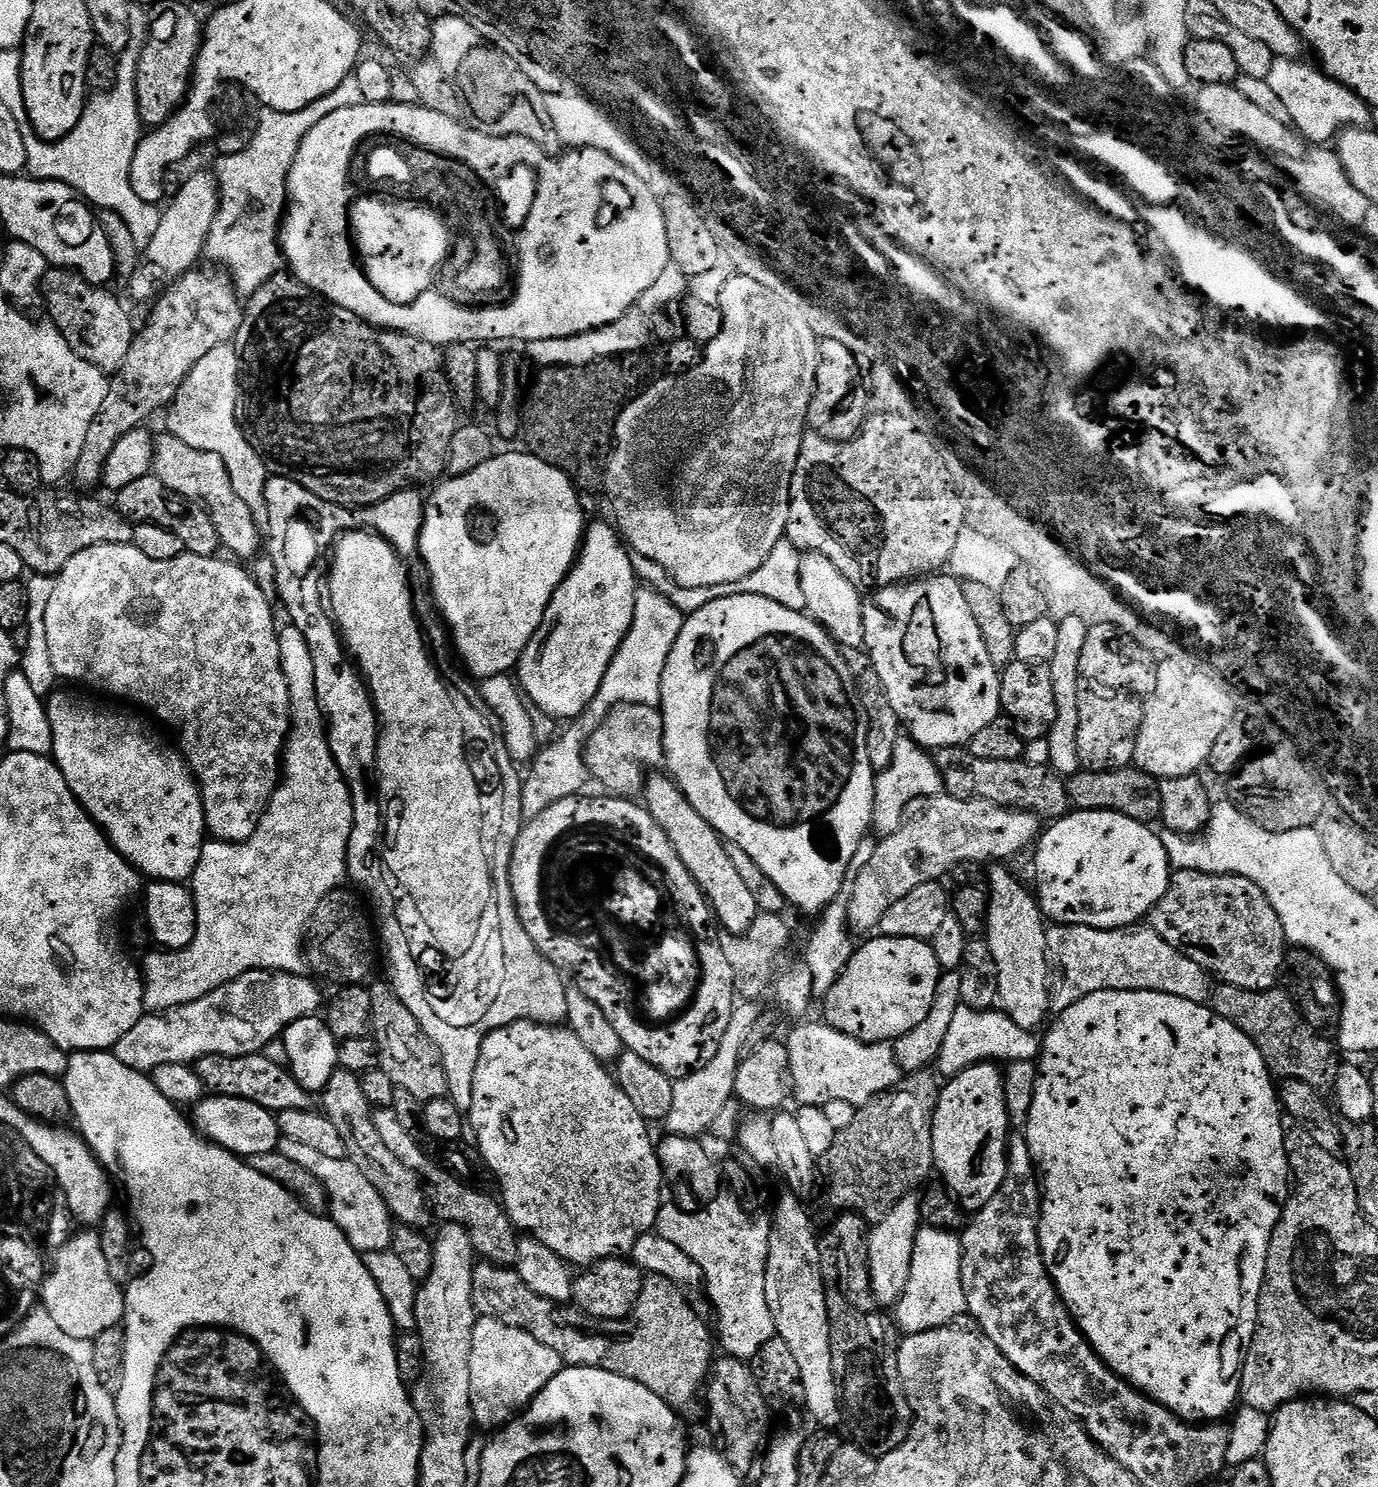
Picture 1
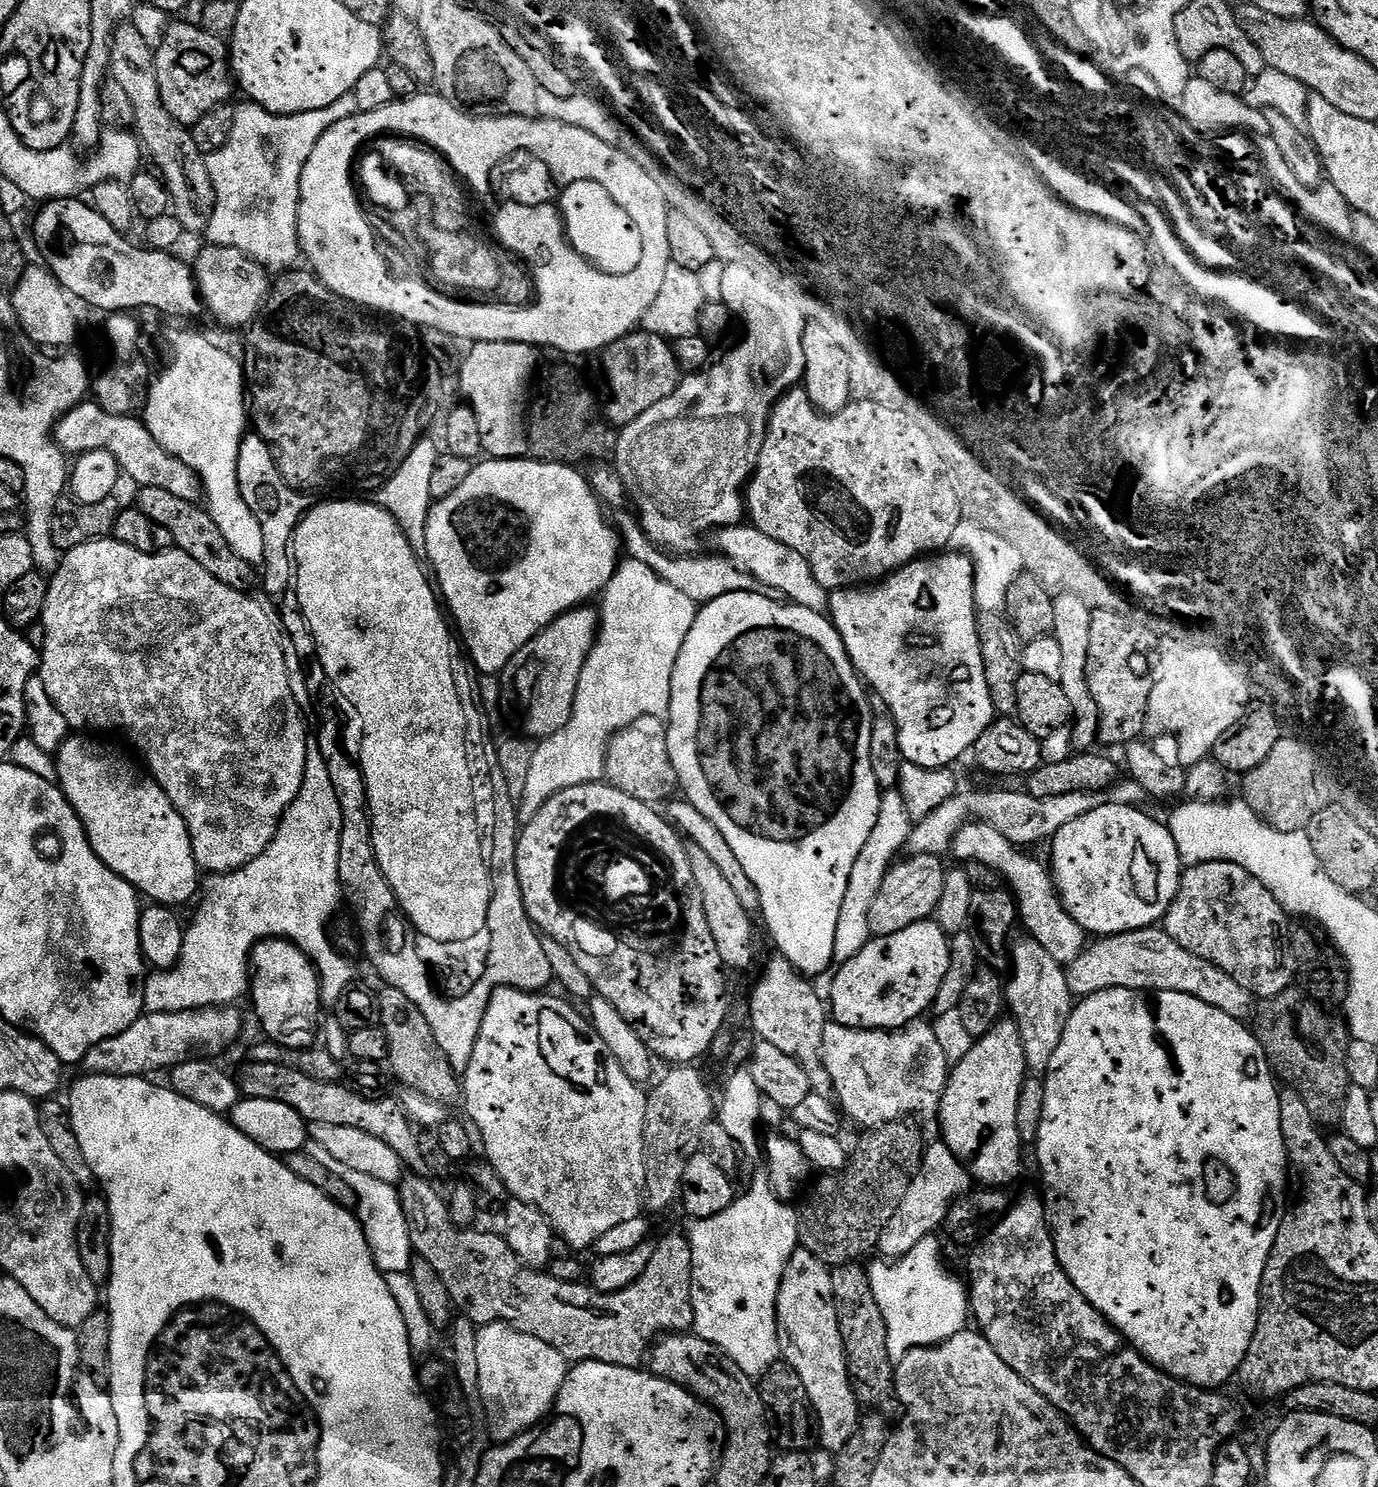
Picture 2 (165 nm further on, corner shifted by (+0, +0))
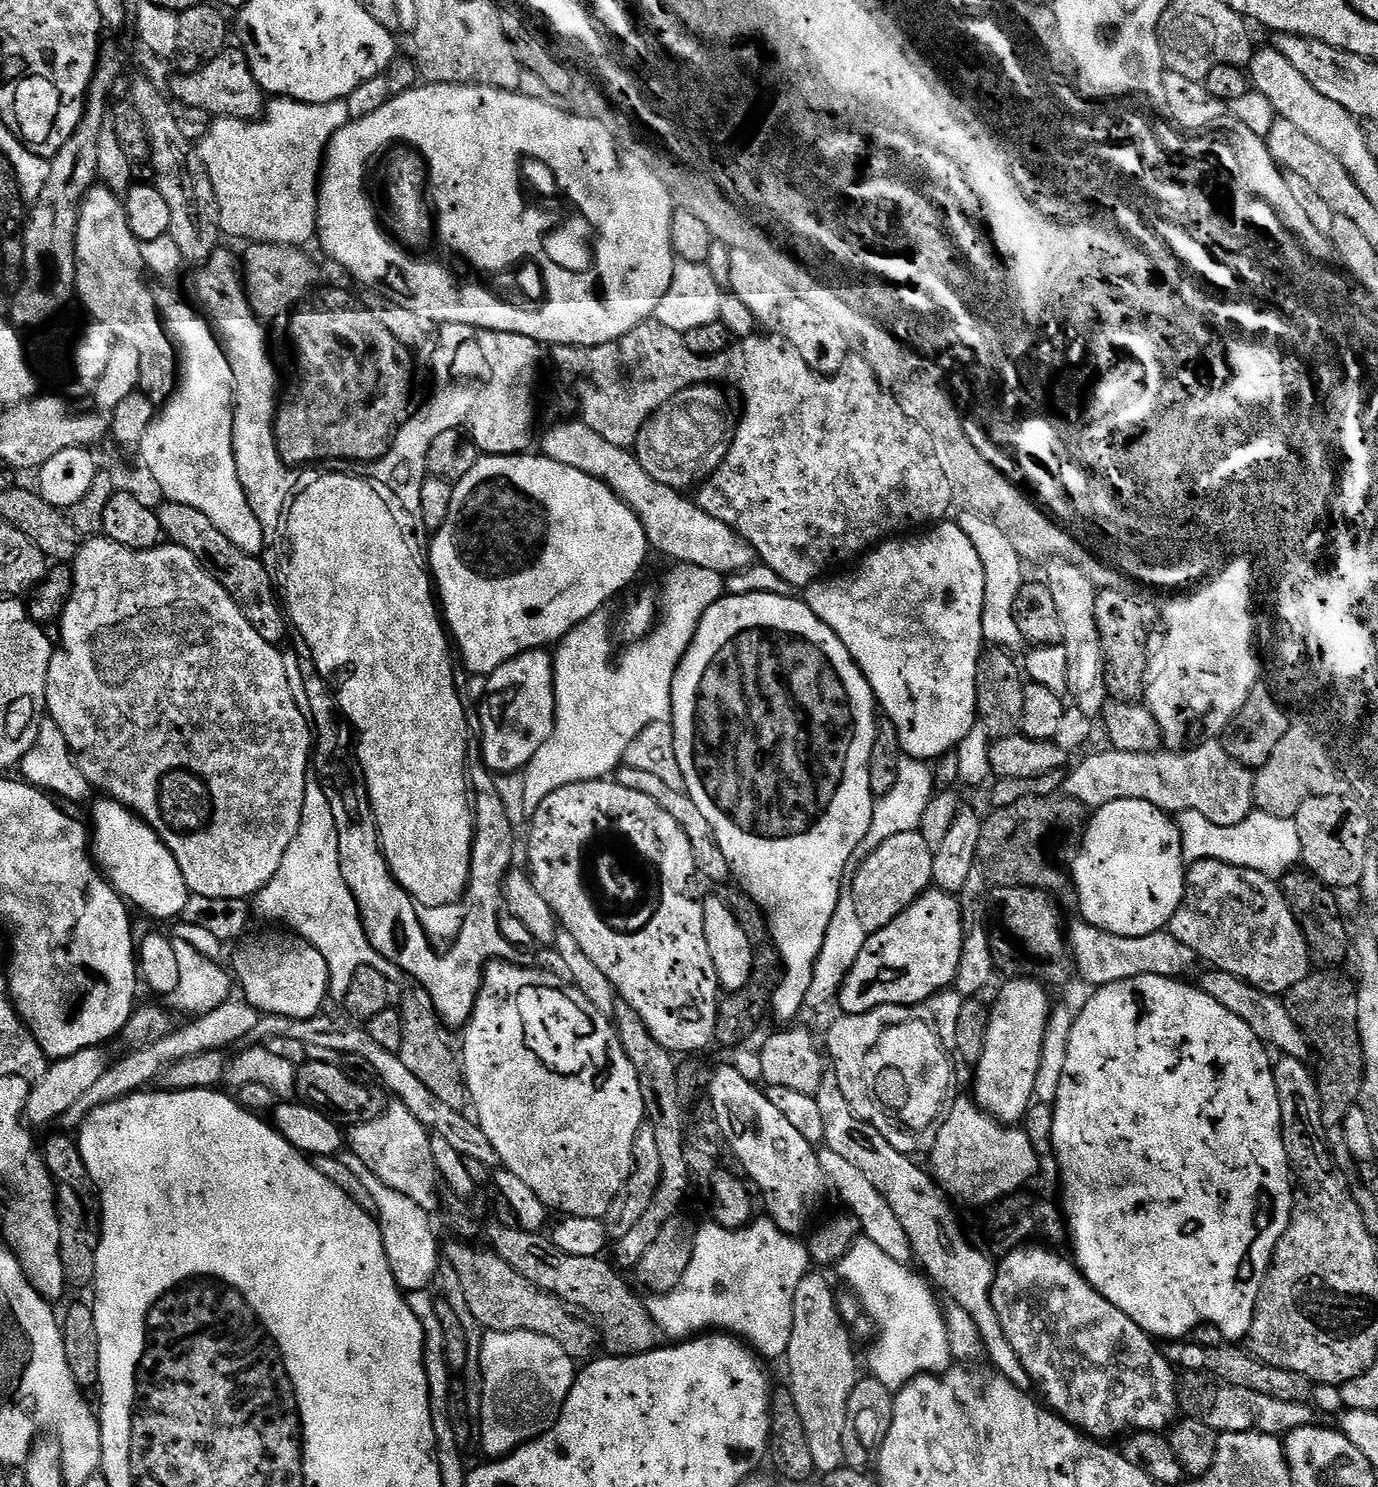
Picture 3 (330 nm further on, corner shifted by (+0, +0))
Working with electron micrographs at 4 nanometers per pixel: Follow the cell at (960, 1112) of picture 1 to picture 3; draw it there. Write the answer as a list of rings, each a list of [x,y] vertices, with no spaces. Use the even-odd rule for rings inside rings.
[[[1008,978],[1003,982],[1000,997],[990,1008],[986,1050],[974,1066],[976,1081],[972,1084],[971,1095],[987,1116],[1005,1126],[1016,1126],[1027,1117],[1034,1100],[1034,1078],[1038,1078],[1042,1042],[1046,1038],[1054,1001],[1048,997],[1049,989],[1036,980]]]

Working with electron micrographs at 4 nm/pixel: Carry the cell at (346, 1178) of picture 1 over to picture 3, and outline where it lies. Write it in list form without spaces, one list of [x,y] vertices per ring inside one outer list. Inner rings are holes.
[[[350,1150],[339,1157],[342,1166],[346,1166],[370,1190],[371,1197],[377,1203],[376,1216],[380,1233],[386,1246],[386,1258],[390,1262],[390,1270],[394,1274],[400,1291],[422,1292],[433,1287],[442,1263],[442,1244],[436,1241],[436,1232],[432,1229],[433,1217],[422,1206],[417,1206],[406,1194],[398,1194],[398,1190],[390,1190],[382,1178],[377,1178],[365,1164]]]

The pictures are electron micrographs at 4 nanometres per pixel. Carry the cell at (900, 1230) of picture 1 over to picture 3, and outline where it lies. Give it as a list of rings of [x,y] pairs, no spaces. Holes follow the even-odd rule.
[[[957,1098],[952,1102],[952,1109],[948,1115],[948,1121],[942,1126],[942,1130],[936,1139],[936,1145],[932,1147],[930,1159],[932,1159],[931,1175],[937,1184],[944,1189],[949,1197],[961,1200],[968,1204],[976,1200],[977,1209],[983,1210],[989,1204],[997,1204],[1005,1196],[1017,1195],[1032,1179],[1037,1179],[1040,1170],[1040,1159],[1030,1142],[1028,1133],[1020,1126],[1005,1126],[999,1120],[987,1116],[975,1099]]]

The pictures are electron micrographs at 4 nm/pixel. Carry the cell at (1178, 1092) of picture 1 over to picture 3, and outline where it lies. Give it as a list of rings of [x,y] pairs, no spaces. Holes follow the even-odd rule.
[[[1139,976],[1138,978],[1130,978],[1122,982],[1114,982],[1113,984],[1107,984],[1105,988],[1095,989],[1091,993],[1092,997],[1085,1002],[1084,1009],[1078,1012],[1074,1026],[1070,1030],[1070,1050],[1066,1050],[1066,1070],[1062,1070],[1062,1086],[1058,1086],[1058,1098],[1052,1109],[1054,1114],[1052,1145],[1056,1151],[1056,1161],[1060,1164],[1059,1179],[1062,1184],[1064,1180],[1062,1212],[1066,1217],[1066,1228],[1070,1233],[1070,1244],[1072,1240],[1072,1248],[1076,1251],[1074,1263],[1079,1268],[1080,1273],[1087,1278],[1094,1290],[1098,1290],[1098,1294],[1102,1294],[1102,1298],[1106,1298],[1106,1302],[1118,1306],[1118,1310],[1122,1310],[1122,1314],[1129,1316],[1142,1331],[1164,1342],[1180,1342],[1185,1338],[1191,1337],[1188,1335],[1199,1324],[1213,1324],[1228,1339],[1225,1341],[1240,1342],[1243,1336],[1245,1339],[1252,1331],[1252,1319],[1256,1313],[1260,1287],[1264,1281],[1265,1274],[1268,1273],[1268,1268],[1272,1265],[1272,1255],[1275,1254],[1278,1242],[1288,1228],[1288,1223],[1292,1217],[1294,1177],[1292,1167],[1288,1165],[1288,1155],[1286,1154],[1284,1139],[1282,1138],[1278,1090],[1274,1086],[1274,1074],[1272,1073],[1274,1060],[1273,1057],[1268,1057],[1270,1055],[1269,1049],[1257,1038],[1254,1030],[1250,1030],[1250,1026],[1246,1026],[1246,1022],[1242,1022],[1242,1018],[1230,1014],[1230,1010],[1226,1010],[1226,1006],[1222,1006],[1217,1000],[1210,998],[1210,994],[1206,994],[1198,986],[1192,985],[1191,988],[1190,985],[1184,983],[1188,982],[1171,976]]]

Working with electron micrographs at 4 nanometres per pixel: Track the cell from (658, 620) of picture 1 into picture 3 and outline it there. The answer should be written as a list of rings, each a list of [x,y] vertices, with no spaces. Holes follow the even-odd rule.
[[[677,563],[673,568],[676,569],[664,580],[664,589],[658,592],[658,619],[652,631],[643,640],[627,645],[628,649],[616,660],[616,668],[612,665],[614,624],[608,621],[607,611],[595,612],[574,626],[555,645],[552,669],[556,691],[556,725],[550,738],[542,742],[538,754],[534,754],[522,772],[526,784],[525,814],[528,818],[536,813],[542,802],[546,802],[546,798],[550,798],[550,794],[562,790],[562,786],[611,777],[621,767],[626,746],[630,746],[630,742],[634,742],[634,738],[638,738],[646,726],[671,721],[672,687],[678,666],[696,637],[706,610],[726,592],[726,580],[721,573],[693,564]]]

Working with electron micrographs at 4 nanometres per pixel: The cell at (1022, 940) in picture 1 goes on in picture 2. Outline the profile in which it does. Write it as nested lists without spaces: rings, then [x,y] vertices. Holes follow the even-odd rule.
[[[1031,938],[1017,939],[1010,948],[1010,973],[1006,980],[1006,1008],[1016,1021],[1022,1034],[1022,1046],[1026,1054],[1029,1073],[1047,1073],[1050,1058],[1062,1042],[1062,1030],[1074,1007],[1074,997],[1068,985],[1068,973],[1038,942]]]

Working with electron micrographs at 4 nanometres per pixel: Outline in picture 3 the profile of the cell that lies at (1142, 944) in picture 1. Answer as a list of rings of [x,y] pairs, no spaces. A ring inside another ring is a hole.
[[[1208,970],[1208,973],[1198,980],[1198,987],[1206,994],[1210,994],[1210,998],[1214,998],[1219,1004],[1226,1006],[1226,1010],[1230,1010],[1230,1014],[1242,1018],[1242,1022],[1246,1022],[1246,1026],[1250,1026],[1250,1030],[1254,1030],[1257,1038],[1269,1049],[1277,1048],[1280,1056],[1307,1061],[1313,1055],[1312,1045],[1308,1043],[1302,1030],[1294,1022],[1294,1018],[1290,1018],[1281,997],[1266,994],[1262,990],[1250,986],[1248,981],[1239,980],[1234,974],[1215,970]]]

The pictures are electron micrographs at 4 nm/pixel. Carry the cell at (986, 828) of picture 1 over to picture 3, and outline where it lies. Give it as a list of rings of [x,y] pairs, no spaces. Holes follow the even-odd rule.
[[[1208,738],[1197,748],[1189,752],[1185,750],[1161,750],[1158,752],[1117,752],[1107,750],[1097,756],[1088,756],[1069,776],[1062,780],[1062,792],[1069,800],[1077,800],[1085,809],[1095,810],[1110,802],[1119,800],[1141,800],[1158,806],[1169,814],[1181,812],[1197,812],[1202,814],[1214,826],[1234,826],[1241,824],[1254,811],[1254,776],[1247,768],[1243,768],[1234,758],[1226,754],[1223,743]]]

